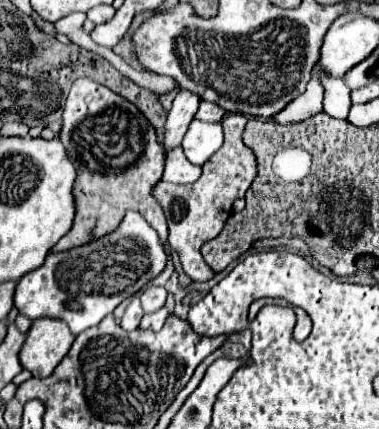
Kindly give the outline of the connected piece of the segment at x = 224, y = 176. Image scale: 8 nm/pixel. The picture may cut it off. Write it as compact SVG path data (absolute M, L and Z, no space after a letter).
M229 113L221 125L225 131L223 147L203 165L203 175L189 185L173 185L167 181L159 181L153 187L153 197L161 205L167 225L169 225L169 247L179 255L183 271L193 281L209 281L213 271L207 267L205 259L201 257L201 247L205 241L213 239L221 233L227 217L231 215L233 201L245 197L249 185L257 175L257 159L253 149L249 149L243 141L243 129L247 125L247 115L243 113Z

